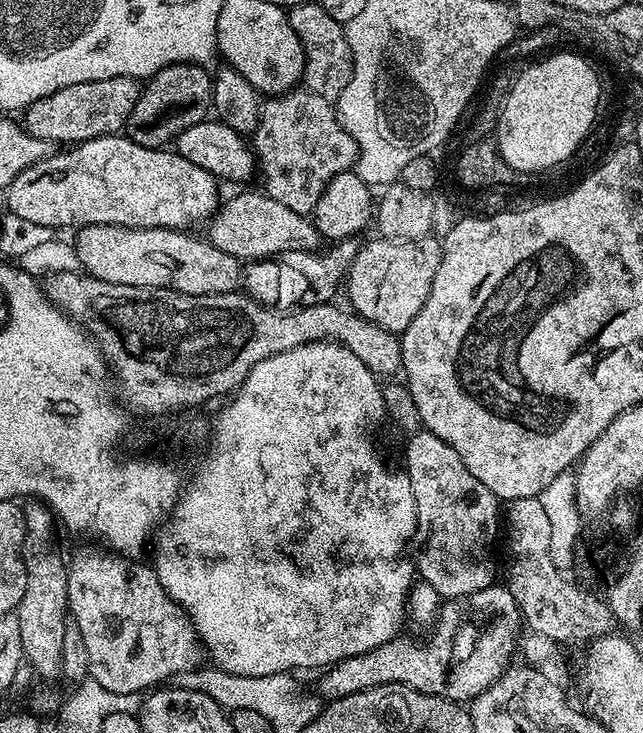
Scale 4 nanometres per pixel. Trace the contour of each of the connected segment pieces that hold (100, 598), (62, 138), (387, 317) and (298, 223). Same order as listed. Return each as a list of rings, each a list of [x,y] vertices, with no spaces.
[[[96,547],[100,548],[80,548],[66,560],[67,611],[86,642],[89,677],[114,694],[143,693],[166,677],[201,667],[200,636],[158,582],[155,567],[133,563],[107,547]]]
[[[134,76],[98,78],[98,82],[62,86],[62,90],[54,90],[54,94],[23,109],[22,123],[34,138],[43,138],[56,146],[71,146],[83,140],[110,136],[123,129],[130,110],[134,110],[134,102],[138,102],[141,87],[141,81]]]
[[[429,234],[417,240],[390,240],[387,238],[375,238],[369,244],[361,243],[356,252],[352,267],[346,273],[346,292],[348,288],[348,300],[351,311],[357,312],[362,318],[382,326],[386,330],[397,334],[406,330],[410,322],[414,322],[418,310],[426,303],[430,294],[430,286],[434,286],[434,274],[438,274],[438,262],[442,247],[439,239]]]
[[[248,190],[237,191],[240,193],[229,200],[227,197],[207,221],[206,238],[218,246],[218,250],[226,250],[226,254],[236,256],[241,262],[251,262],[277,256],[280,252],[311,252],[321,247],[322,237],[305,213],[290,210],[290,206],[282,206],[282,202],[274,202],[274,198],[265,196],[263,191],[244,191]]]

